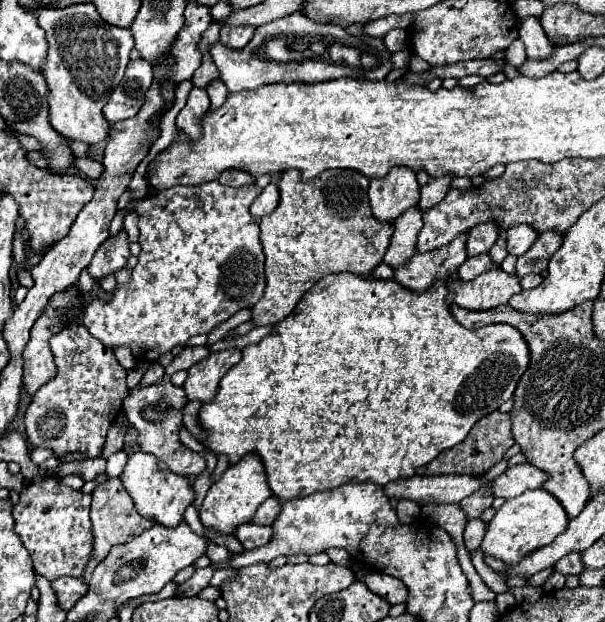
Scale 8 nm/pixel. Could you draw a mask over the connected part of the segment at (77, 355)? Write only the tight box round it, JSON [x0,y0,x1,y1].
[24,323,128,461]

